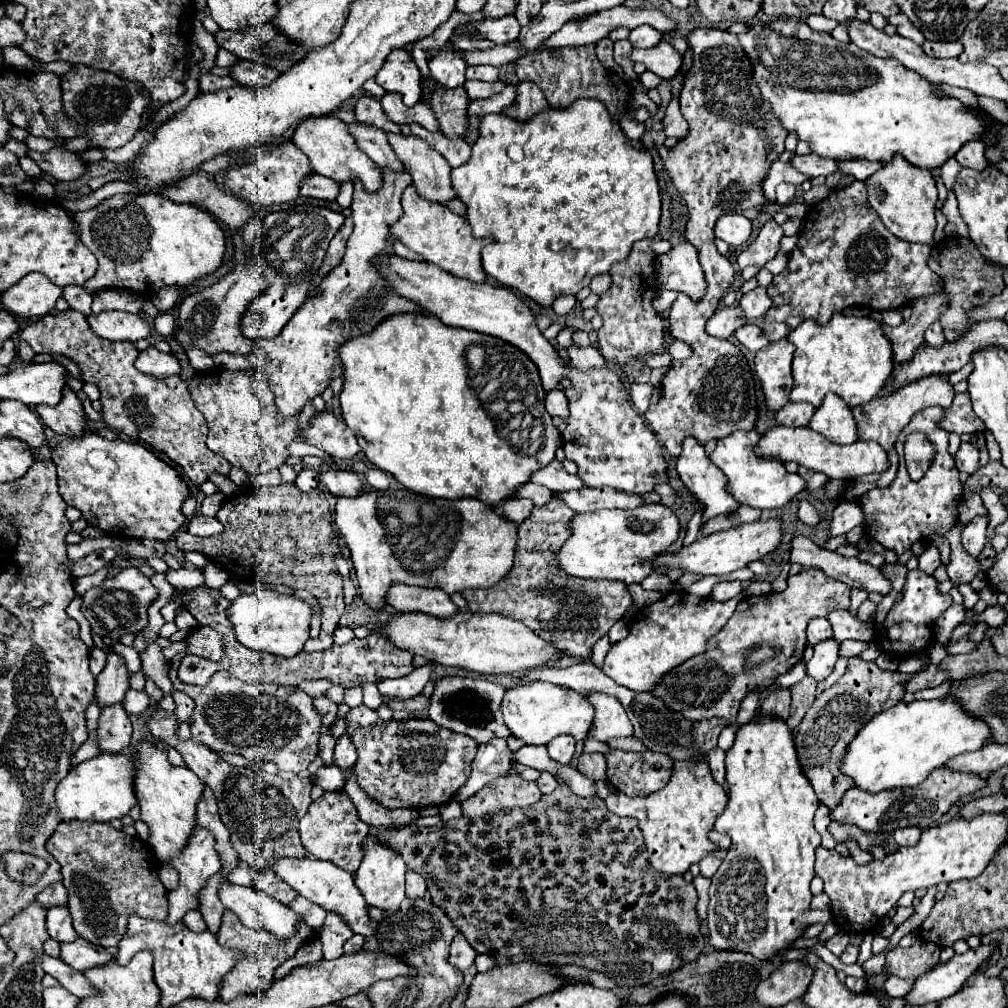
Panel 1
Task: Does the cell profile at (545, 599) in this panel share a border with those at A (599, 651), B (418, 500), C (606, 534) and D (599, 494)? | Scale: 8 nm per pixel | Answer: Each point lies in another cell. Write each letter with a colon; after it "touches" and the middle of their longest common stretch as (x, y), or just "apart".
A: touches (594, 644)
B: touches (504, 574)
C: touches (578, 576)
D: touches (564, 504)

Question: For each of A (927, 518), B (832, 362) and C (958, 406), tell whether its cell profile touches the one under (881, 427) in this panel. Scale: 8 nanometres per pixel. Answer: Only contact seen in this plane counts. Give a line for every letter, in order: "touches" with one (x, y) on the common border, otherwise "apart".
A: touches (911, 419)
B: touches (867, 401)
C: touches (951, 403)

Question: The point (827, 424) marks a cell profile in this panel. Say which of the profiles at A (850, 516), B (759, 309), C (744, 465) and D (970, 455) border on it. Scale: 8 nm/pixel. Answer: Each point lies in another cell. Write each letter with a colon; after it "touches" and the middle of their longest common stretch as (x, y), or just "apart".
A: apart
B: apart
C: apart
D: apart

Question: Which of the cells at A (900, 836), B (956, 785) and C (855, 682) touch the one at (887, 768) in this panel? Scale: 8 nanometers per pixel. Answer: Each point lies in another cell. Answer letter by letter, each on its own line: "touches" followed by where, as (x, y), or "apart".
A: apart
B: touches (896, 788)
C: touches (853, 737)

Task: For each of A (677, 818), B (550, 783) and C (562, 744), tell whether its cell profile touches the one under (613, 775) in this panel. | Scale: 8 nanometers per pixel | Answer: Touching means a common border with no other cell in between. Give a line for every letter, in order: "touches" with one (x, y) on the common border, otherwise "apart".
A: touches (649, 793)
B: apart
C: apart

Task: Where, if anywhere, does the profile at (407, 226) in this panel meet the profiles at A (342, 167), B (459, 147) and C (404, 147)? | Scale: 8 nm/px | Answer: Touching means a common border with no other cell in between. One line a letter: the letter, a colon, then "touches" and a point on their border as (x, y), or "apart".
A: apart
B: apart
C: touches (424, 197)

